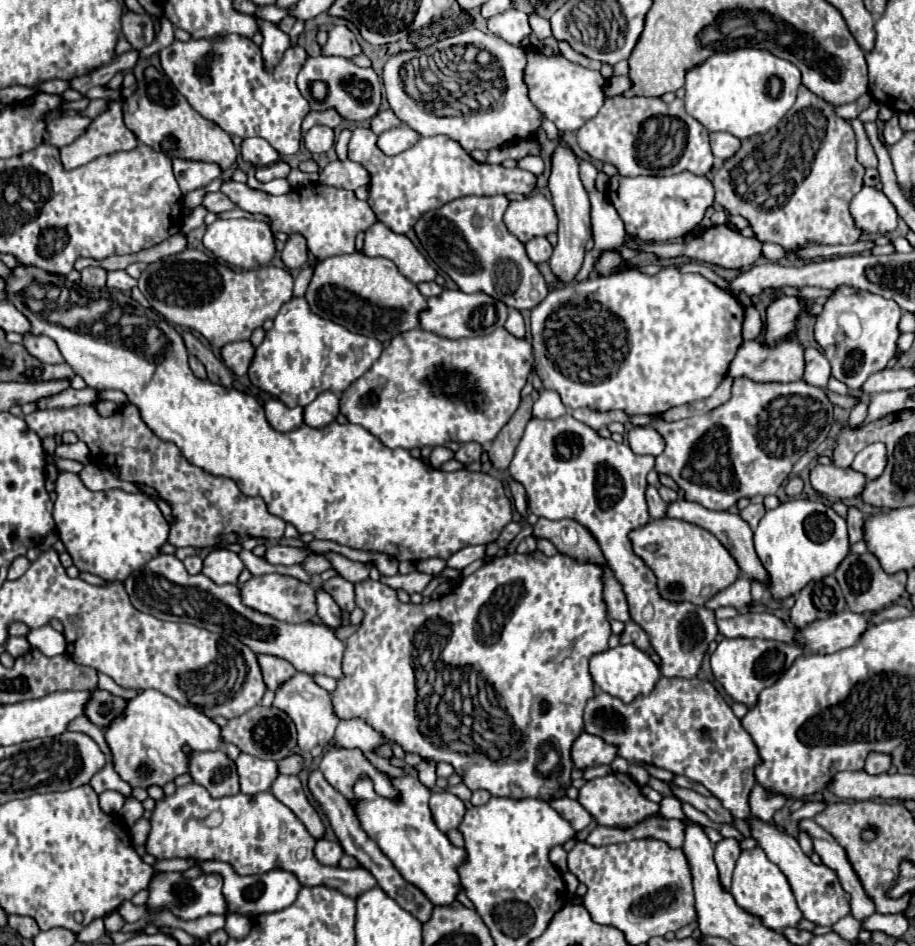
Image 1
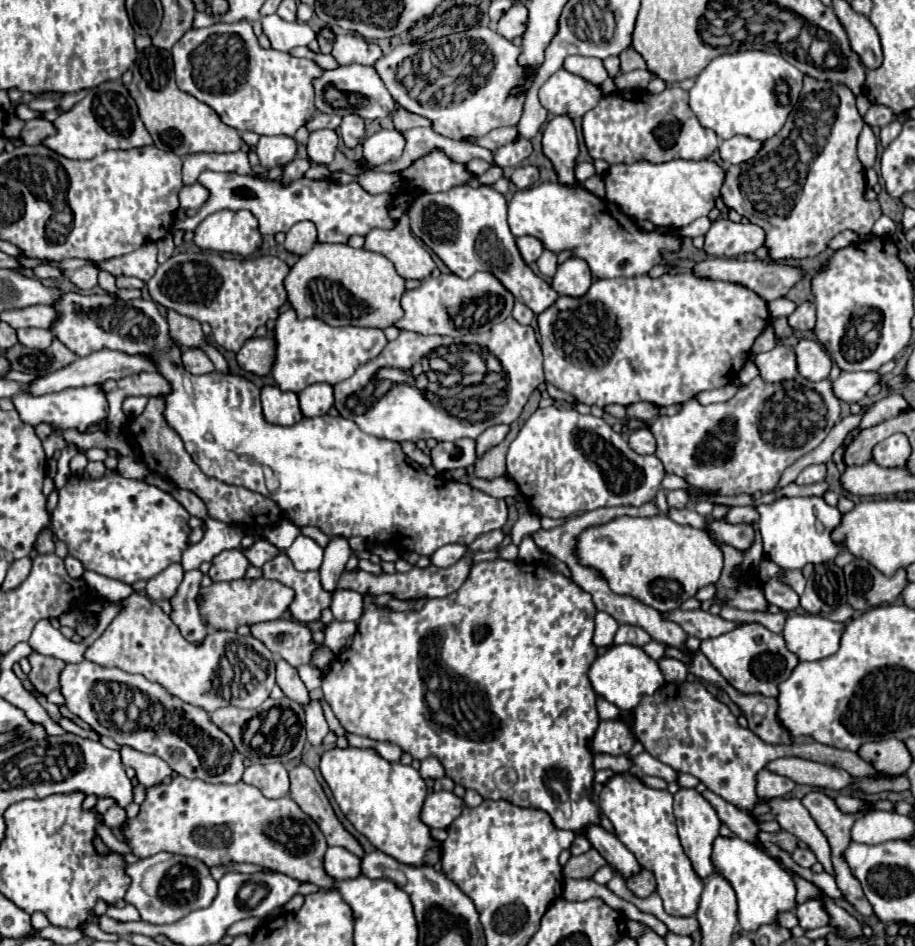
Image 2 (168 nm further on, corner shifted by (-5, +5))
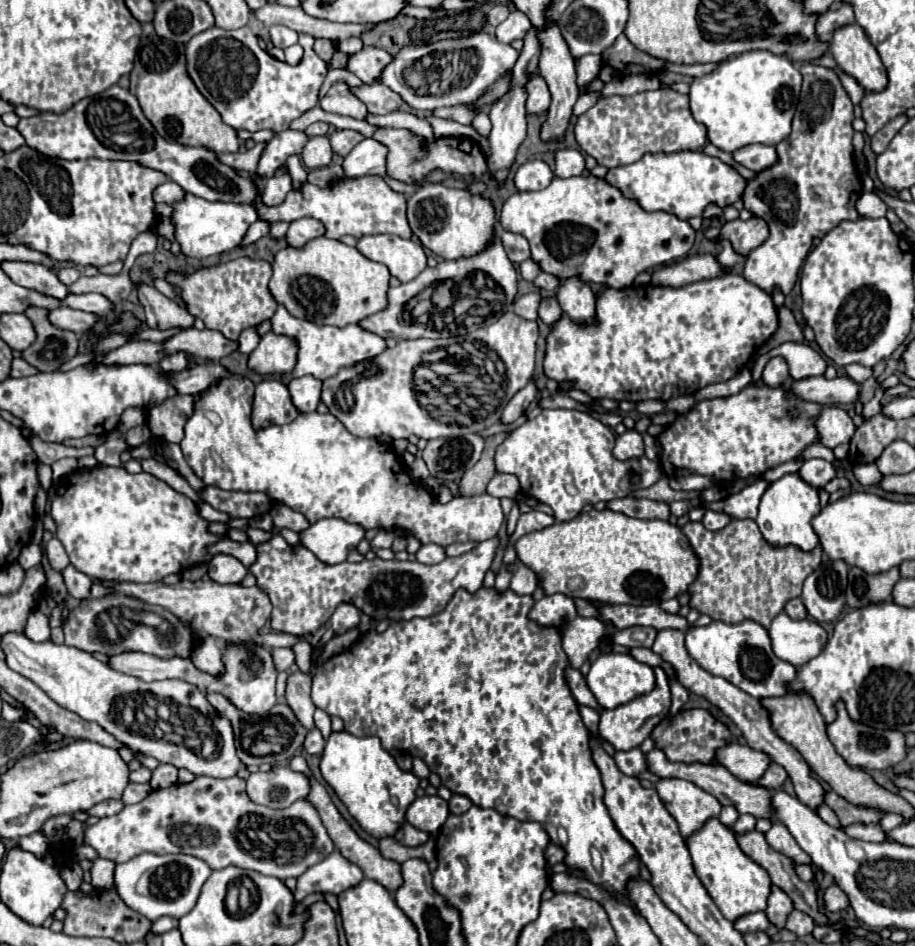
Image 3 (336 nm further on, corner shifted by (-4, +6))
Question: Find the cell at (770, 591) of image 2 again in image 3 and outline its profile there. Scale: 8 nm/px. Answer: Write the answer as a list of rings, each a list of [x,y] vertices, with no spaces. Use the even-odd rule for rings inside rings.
[[[793,598],[791,602],[787,602],[785,612],[787,612],[793,620],[803,620],[803,618],[807,618],[807,610],[805,610],[801,598]]]

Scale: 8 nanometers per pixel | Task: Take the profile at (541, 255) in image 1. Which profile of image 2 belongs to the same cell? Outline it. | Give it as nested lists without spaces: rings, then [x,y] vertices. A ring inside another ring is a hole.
[[[518,237],[516,241],[518,241],[518,249],[520,249],[526,263],[534,263],[544,251],[542,241],[536,237]]]

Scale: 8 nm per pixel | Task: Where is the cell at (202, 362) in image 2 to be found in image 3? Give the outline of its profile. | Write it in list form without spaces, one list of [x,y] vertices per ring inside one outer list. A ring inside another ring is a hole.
[[[183,352],[165,354],[159,362],[159,368],[165,372],[181,372],[187,368],[187,354],[183,354]]]

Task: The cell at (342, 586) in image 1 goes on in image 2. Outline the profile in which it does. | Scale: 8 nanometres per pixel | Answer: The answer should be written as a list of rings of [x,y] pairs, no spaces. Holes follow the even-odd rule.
[[[338,589],[330,605],[336,621],[358,621],[362,611],[362,595],[352,589]]]

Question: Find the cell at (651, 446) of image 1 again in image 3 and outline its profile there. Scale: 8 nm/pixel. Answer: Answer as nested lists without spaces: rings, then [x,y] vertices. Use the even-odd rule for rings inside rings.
[[[627,430],[625,434],[617,436],[613,456],[617,460],[629,460],[629,458],[641,458],[643,456],[643,440],[641,434],[635,430]]]

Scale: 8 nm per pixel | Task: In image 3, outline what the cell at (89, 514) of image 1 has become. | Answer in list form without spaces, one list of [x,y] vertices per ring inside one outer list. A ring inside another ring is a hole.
[[[97,464],[67,474],[51,502],[51,518],[57,524],[57,538],[79,572],[93,578],[111,578],[117,582],[157,582],[169,574],[181,574],[191,566],[209,562],[215,554],[229,554],[245,566],[255,562],[255,546],[251,542],[233,542],[227,536],[209,532],[209,522],[199,514],[199,506],[185,494],[175,492],[169,484],[153,474],[129,474],[119,466]]]

